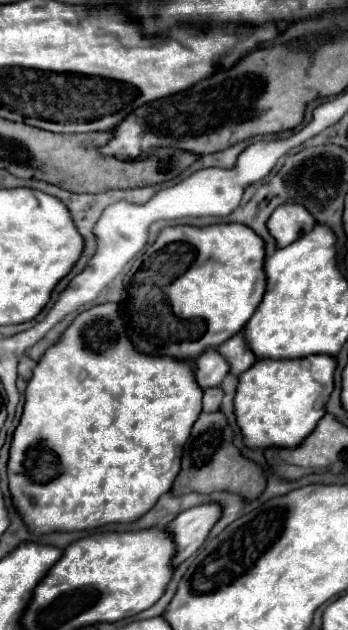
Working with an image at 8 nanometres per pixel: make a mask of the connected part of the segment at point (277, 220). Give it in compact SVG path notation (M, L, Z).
M284 204L276 208L268 220L268 232L276 240L276 248L284 248L298 240L304 232L314 228L312 214L298 204Z

